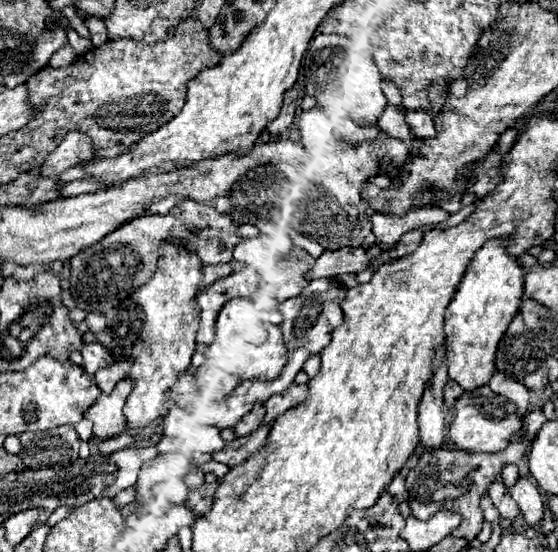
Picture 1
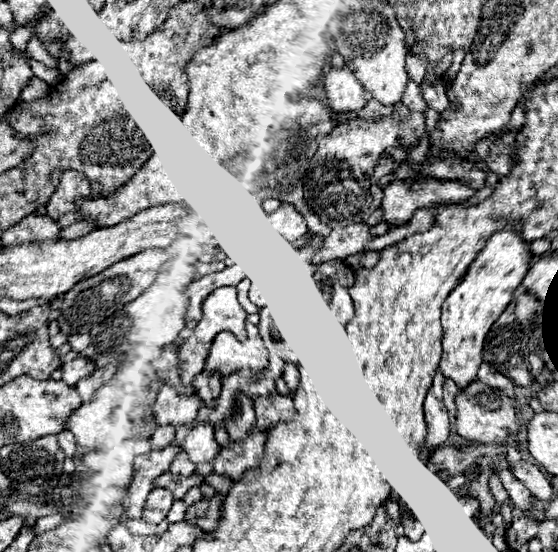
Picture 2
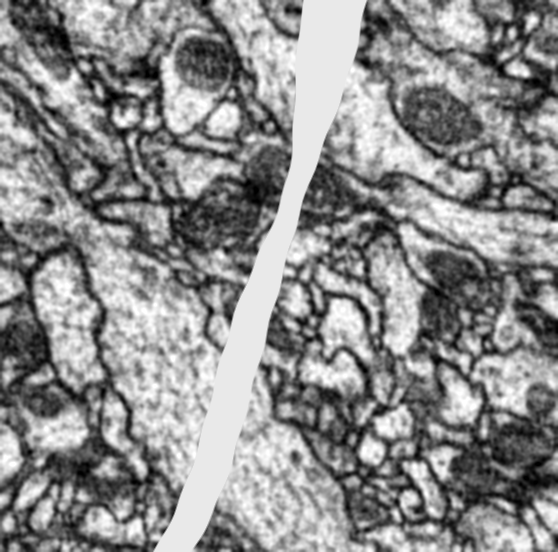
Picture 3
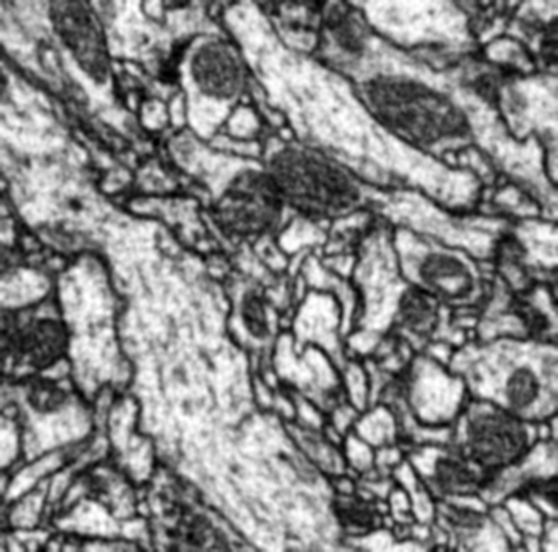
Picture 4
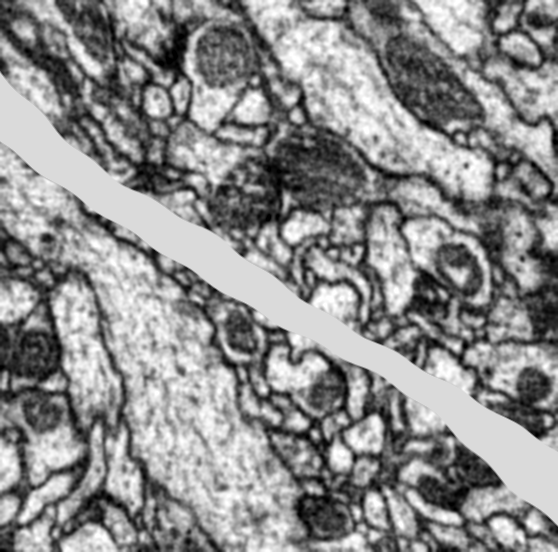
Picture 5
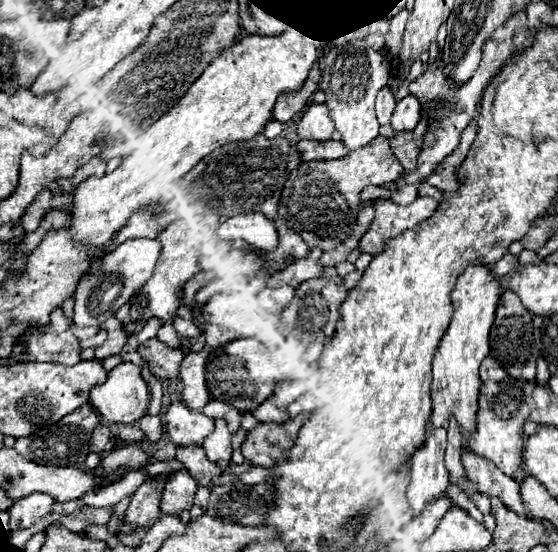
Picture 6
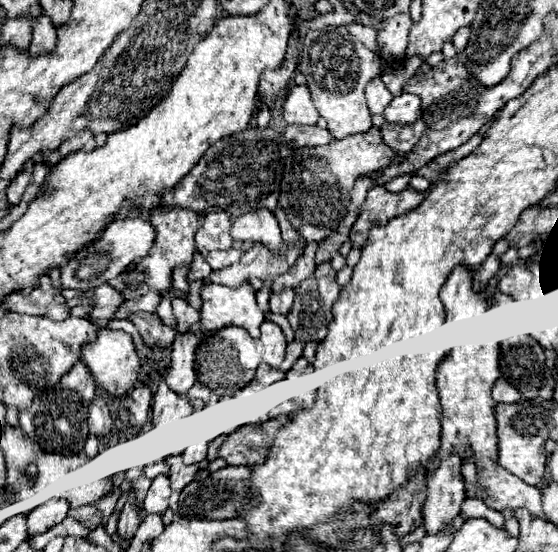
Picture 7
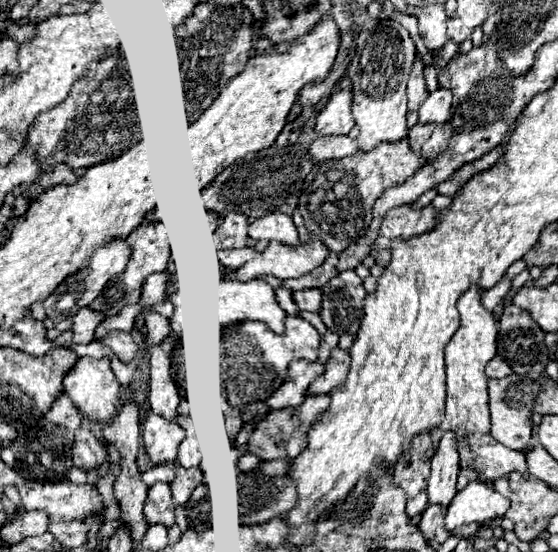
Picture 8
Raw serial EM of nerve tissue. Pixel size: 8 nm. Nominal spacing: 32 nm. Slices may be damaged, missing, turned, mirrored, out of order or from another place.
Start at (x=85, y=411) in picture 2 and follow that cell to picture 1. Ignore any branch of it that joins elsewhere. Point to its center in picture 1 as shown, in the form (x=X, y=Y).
(x=109, y=423)

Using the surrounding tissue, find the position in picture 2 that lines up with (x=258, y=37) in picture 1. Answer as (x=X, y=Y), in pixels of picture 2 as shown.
(x=268, y=11)

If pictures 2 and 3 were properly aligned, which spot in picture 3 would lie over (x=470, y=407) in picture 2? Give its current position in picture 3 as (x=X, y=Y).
(x=73, y=412)

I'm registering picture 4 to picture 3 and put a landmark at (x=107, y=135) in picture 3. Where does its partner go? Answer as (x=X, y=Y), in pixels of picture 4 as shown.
(x=138, y=136)

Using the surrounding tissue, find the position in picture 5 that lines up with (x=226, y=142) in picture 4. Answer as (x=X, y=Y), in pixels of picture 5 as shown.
(x=229, y=132)

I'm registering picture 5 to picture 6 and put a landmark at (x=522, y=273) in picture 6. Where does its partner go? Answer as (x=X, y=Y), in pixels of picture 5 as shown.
(x=29, y=288)

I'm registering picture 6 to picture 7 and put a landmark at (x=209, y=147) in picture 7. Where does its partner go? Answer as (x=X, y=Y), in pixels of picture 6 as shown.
(x=211, y=151)

